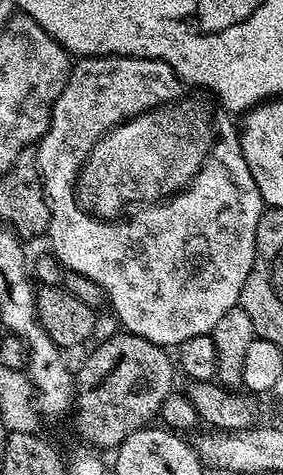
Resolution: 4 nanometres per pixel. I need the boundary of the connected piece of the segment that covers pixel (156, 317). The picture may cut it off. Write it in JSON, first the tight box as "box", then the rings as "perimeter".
{"box":[69,125,264,349],"perimeter":[[[229,125],[225,130],[226,143],[222,143],[222,151],[230,151],[230,155],[234,155],[230,179],[234,190],[202,191],[202,179],[198,179],[198,183],[190,187],[190,195],[182,195],[182,199],[174,199],[174,203],[166,203],[166,207],[158,207],[158,211],[146,211],[130,219],[130,235],[126,235],[126,239],[142,239],[142,243],[114,243],[114,247],[110,247],[110,251],[101,257],[70,251],[69,270],[82,273],[100,285],[129,334],[174,349],[188,341],[188,337],[211,334],[216,321],[220,321],[228,309],[239,306],[244,281],[248,281],[254,260],[256,225],[264,210],[252,169],[248,169],[248,161],[244,161],[242,156],[239,135],[239,128]]]}

